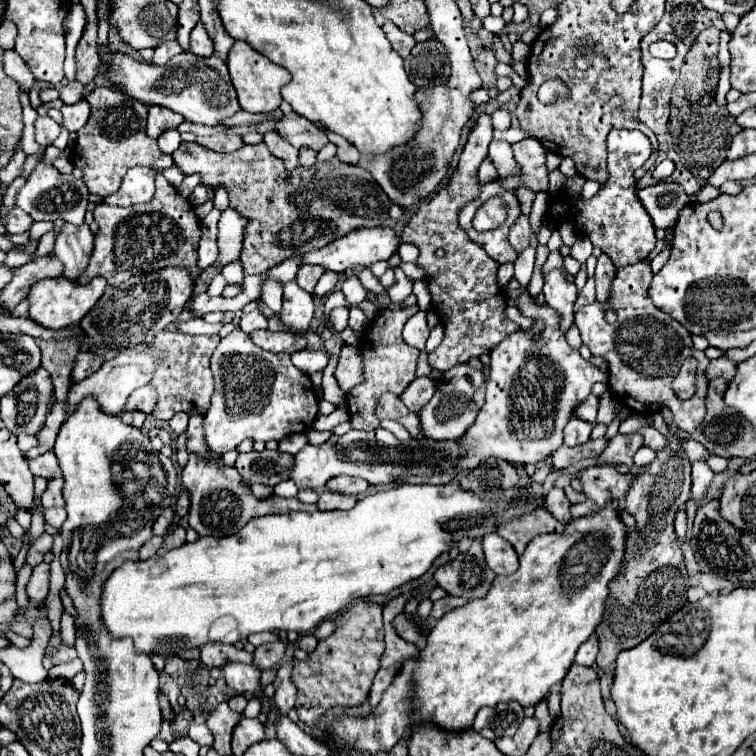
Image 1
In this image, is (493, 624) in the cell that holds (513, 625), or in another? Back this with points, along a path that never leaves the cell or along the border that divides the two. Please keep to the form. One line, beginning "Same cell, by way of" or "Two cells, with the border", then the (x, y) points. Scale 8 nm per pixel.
Same cell, by way of (503, 625)

